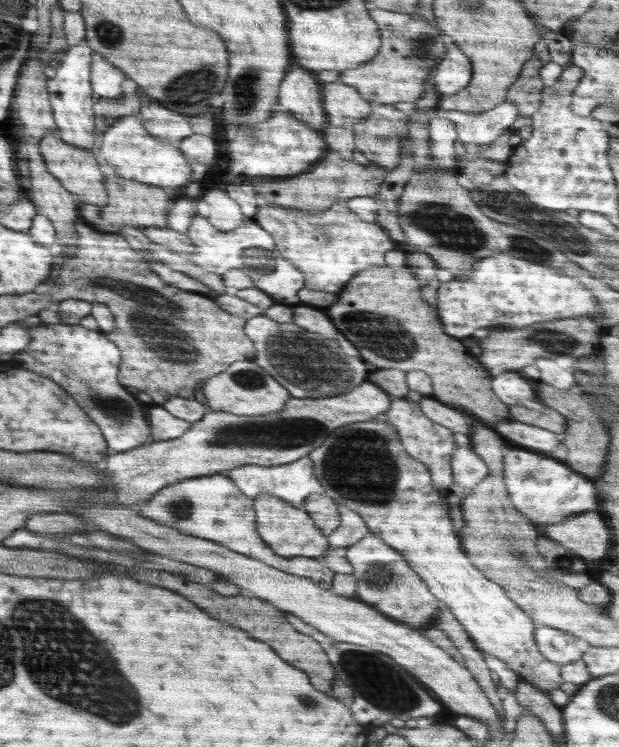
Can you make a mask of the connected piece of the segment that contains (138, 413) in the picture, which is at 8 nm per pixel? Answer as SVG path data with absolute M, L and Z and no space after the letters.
M62 323L44 325L40 324L30 330L30 343L26 349L13 354L13 359L20 366L51 378L68 393L78 406L93 420L102 431L107 442L110 455L126 452L133 448L152 442L151 426L149 423L146 405L139 400L138 395L126 391L126 387L119 383L117 374L120 364L120 350L116 344L110 342L109 334L100 330L92 330L78 325L64 325Z

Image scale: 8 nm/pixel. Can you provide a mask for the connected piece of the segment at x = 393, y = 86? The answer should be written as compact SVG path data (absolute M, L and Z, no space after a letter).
M382 9L369 10L370 18L378 25L381 45L372 60L357 68L340 73L340 82L354 87L368 102L392 105L396 102L414 103L425 91L425 80L434 74L441 58L445 55L448 40L442 31L434 28L419 16Z

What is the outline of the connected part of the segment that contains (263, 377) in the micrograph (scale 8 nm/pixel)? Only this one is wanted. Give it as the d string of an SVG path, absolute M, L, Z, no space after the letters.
M244 359L233 362L226 370L212 376L202 388L206 398L207 410L230 412L238 416L254 416L278 412L292 397L277 380L274 380L254 360Z

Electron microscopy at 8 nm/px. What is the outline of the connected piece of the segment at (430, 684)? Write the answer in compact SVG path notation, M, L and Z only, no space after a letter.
M130 506L74 507L70 513L81 516L95 528L101 528L104 532L129 540L150 553L162 554L172 560L180 560L186 564L220 573L232 584L239 586L244 593L267 600L281 611L296 615L338 642L359 644L387 654L421 681L437 700L457 715L470 716L485 724L500 724L500 726L505 724L504 719L498 717L496 708L492 707L488 696L465 666L458 664L457 660L434 644L433 640L424 636L421 630L394 621L357 598L337 595L309 578L291 575L264 564L257 558L232 552L214 541L188 536L178 529L158 524L158 521L142 516L138 511L130 509Z

